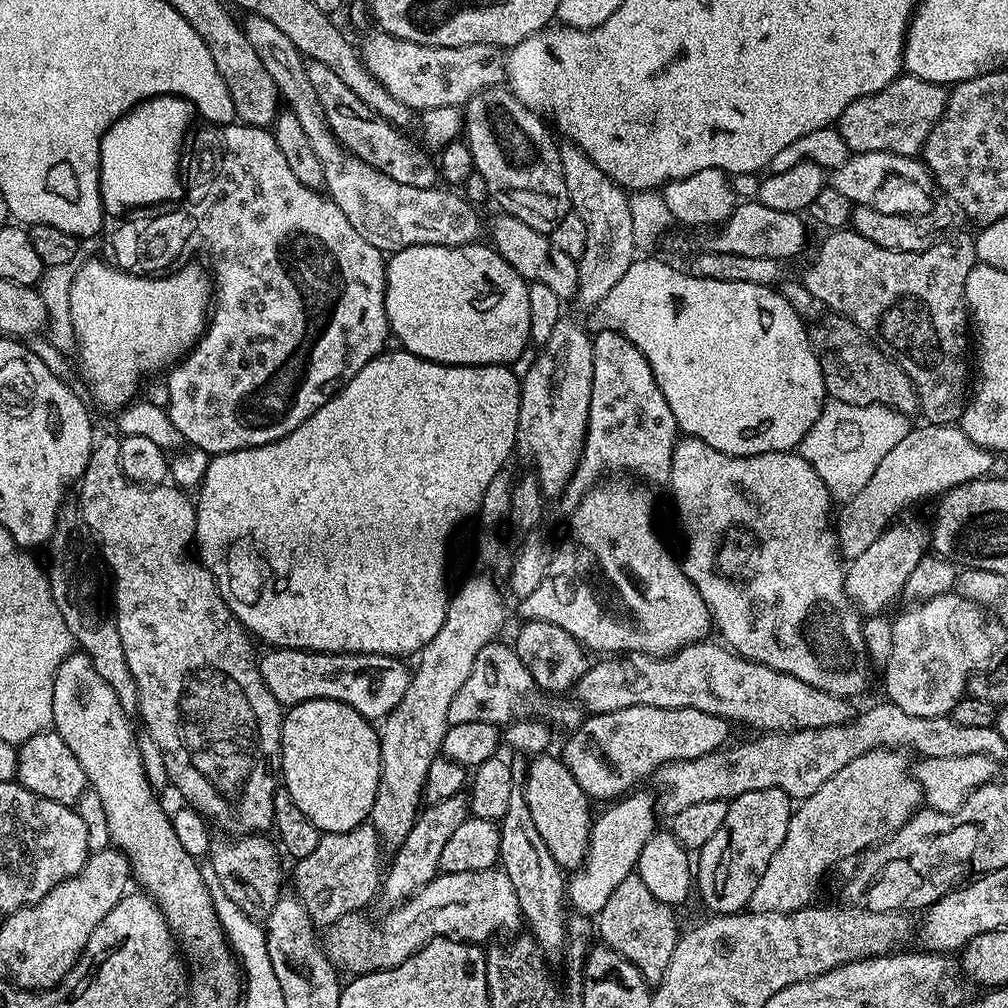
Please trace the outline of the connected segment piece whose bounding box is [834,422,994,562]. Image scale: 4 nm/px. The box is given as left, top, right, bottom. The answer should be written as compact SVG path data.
M921 423L921 428L909 427L906 438L882 458L878 470L870 482L854 494L854 498L843 501L840 517L834 520L836 546L845 561L858 558L897 519L896 516L907 504L914 504L926 497L937 497L971 480L983 480L992 468L993 453L966 438L956 424Z

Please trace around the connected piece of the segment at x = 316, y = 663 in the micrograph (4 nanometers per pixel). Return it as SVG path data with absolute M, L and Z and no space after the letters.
M272 648L258 660L262 682L281 706L307 700L333 700L349 704L373 722L383 721L402 702L412 672L403 659L353 652L307 652L297 648Z

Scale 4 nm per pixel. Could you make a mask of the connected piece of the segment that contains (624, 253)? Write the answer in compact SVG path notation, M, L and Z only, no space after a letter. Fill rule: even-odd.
M571 142L560 144L562 178L566 178L566 190L571 211L586 222L586 250L582 250L577 266L578 288L575 303L580 303L584 310L595 309L602 298L610 294L612 287L621 280L622 274L630 270L638 249L634 242L634 230L630 226L629 193L615 184L610 177L590 158Z

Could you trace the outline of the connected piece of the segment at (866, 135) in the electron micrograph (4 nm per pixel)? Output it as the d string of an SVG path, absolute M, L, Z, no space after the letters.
M901 74L890 86L850 102L842 110L838 129L853 153L893 152L915 157L923 153L924 143L948 105L949 89L943 84L926 82L917 76Z

